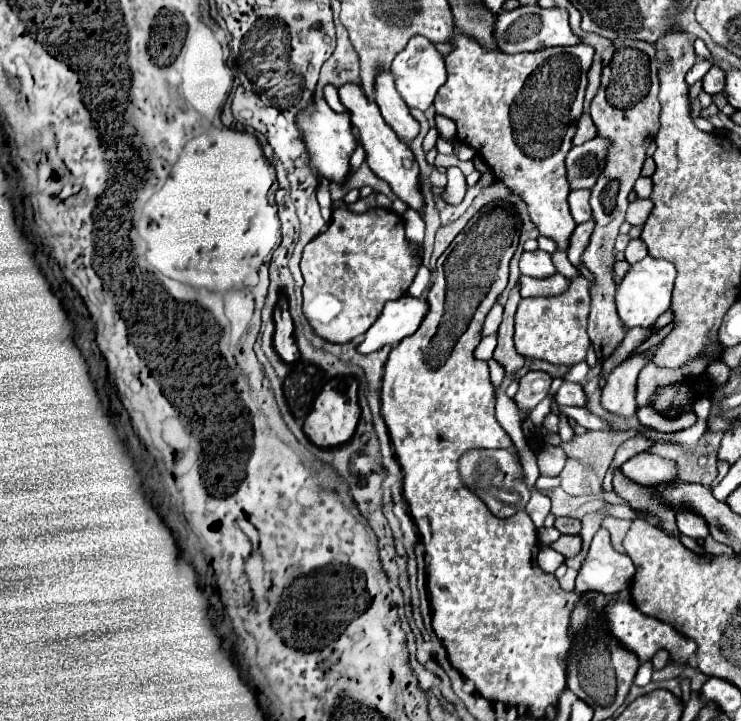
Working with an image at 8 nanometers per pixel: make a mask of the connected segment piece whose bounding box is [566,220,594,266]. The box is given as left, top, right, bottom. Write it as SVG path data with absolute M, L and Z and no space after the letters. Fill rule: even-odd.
M588 220L584 224L576 224L572 236L570 236L570 244L568 244L568 260L574 264L574 266L580 266L580 256L584 252L584 248L588 246L588 240L590 240L590 234L592 234L592 228L594 228L594 222Z

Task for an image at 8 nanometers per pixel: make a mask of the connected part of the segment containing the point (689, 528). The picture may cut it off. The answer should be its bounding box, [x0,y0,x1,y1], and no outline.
[676,512,708,542]

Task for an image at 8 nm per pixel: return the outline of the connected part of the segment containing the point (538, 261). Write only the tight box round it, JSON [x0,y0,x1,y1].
[520,250,556,278]

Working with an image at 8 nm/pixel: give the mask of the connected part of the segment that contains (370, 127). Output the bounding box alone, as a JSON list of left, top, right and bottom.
[340,84,422,210]

